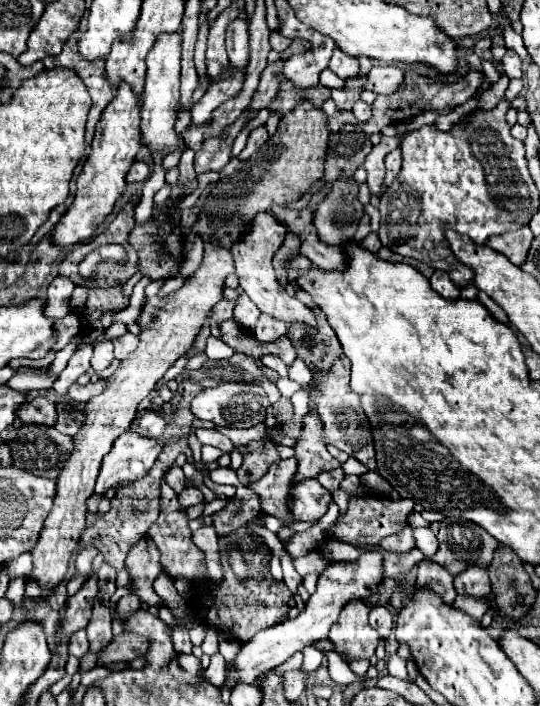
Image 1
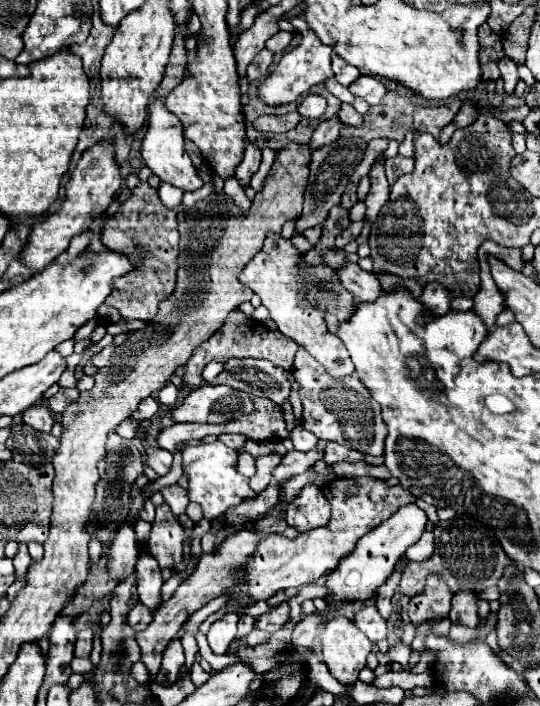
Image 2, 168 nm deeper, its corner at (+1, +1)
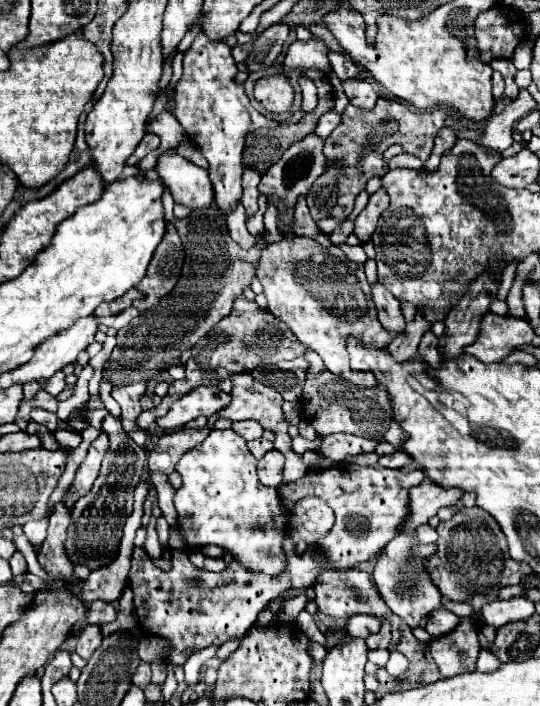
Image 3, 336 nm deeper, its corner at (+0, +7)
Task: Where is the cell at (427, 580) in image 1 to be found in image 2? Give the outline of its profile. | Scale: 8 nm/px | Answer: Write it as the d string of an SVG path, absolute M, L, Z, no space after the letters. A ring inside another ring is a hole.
M435 574L427 578L425 592L409 600L409 620L413 624L449 618L449 610L451 610L451 592L447 584Z

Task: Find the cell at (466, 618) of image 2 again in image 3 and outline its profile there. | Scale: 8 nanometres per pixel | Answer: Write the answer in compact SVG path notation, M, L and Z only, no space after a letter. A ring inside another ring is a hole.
M462 616L452 632L442 634L440 638L432 638L428 648L440 668L442 678L474 672L480 650L478 622L472 616Z

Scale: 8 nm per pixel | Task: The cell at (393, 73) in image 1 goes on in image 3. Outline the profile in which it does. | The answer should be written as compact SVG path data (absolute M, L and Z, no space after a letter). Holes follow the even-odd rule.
M350 78L350 80L344 80L342 86L344 86L346 96L350 98L350 104L354 104L358 108L364 108L364 110L370 110L370 108L376 106L378 92L376 92L372 82Z

